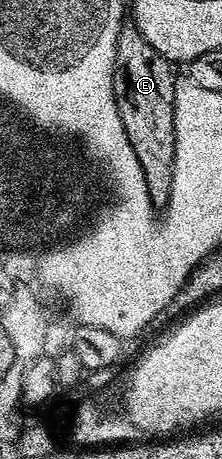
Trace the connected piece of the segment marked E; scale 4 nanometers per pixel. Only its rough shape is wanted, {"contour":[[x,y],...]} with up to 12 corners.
{"contour":[[131,23],[113,94],[154,208],[174,157],[172,64]]}

